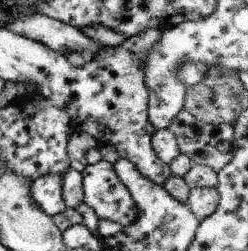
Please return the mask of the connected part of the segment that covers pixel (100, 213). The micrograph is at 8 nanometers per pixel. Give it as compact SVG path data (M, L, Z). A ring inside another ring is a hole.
M112 163L87 164L81 175L83 202L94 210L99 220L112 220L124 227L136 220L138 207L130 191L116 176Z

